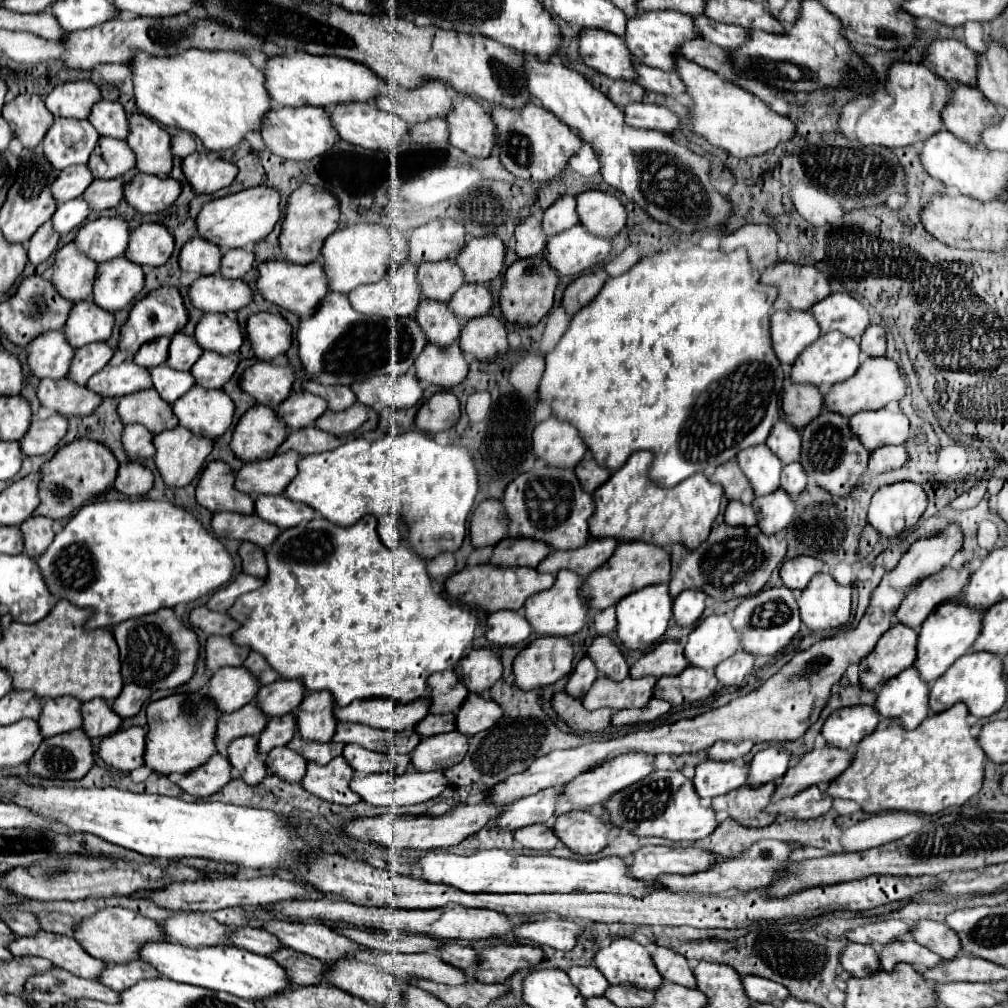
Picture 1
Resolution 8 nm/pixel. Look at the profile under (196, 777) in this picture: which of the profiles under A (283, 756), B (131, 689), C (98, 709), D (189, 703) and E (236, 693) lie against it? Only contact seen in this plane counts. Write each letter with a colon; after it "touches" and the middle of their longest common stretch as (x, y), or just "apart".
A: apart
B: apart
C: apart
D: touches (201, 764)
E: apart

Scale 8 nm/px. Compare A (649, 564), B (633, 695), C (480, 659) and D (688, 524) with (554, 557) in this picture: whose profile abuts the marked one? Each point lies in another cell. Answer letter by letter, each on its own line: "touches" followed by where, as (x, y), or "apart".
A: touches (604, 563)
B: apart
C: apart
D: touches (605, 537)

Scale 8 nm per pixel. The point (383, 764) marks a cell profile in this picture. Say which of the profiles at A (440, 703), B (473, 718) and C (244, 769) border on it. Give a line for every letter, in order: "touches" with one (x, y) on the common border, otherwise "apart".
A: apart
B: apart
C: apart

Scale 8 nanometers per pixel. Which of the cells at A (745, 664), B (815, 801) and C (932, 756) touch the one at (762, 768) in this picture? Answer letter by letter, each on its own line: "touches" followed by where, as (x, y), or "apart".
A: apart
B: apart
C: apart

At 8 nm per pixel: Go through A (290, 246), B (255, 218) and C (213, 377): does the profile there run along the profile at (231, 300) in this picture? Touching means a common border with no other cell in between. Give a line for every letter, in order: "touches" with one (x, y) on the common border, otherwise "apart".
A: apart
B: apart
C: apart

